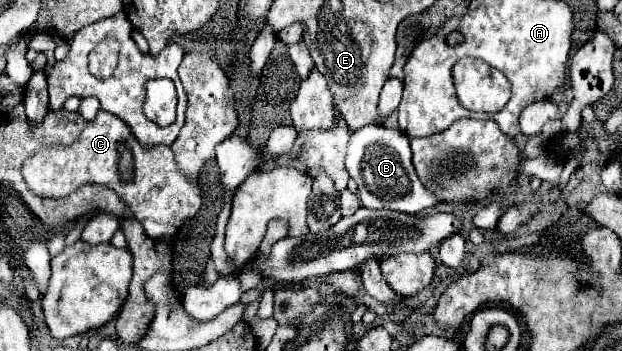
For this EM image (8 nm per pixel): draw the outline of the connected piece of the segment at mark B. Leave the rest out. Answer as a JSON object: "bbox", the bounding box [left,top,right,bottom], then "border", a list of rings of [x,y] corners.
{"bbox":[346,125,438,213],"border":[[[366,125],[350,135],[346,171],[358,183],[358,197],[368,209],[394,209],[402,213],[420,213],[438,203],[432,191],[424,189],[414,165],[410,139],[396,129],[382,125]]]}

